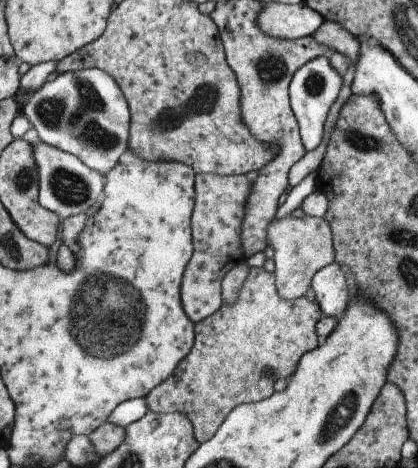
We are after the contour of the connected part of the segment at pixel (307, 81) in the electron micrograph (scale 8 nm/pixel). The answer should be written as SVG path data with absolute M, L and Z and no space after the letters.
M324 55L315 56L294 72L289 83L289 102L299 123L301 140L306 151L314 151L320 145L324 133L324 122L330 107L340 93L342 80L342 76L332 69L329 59Z

